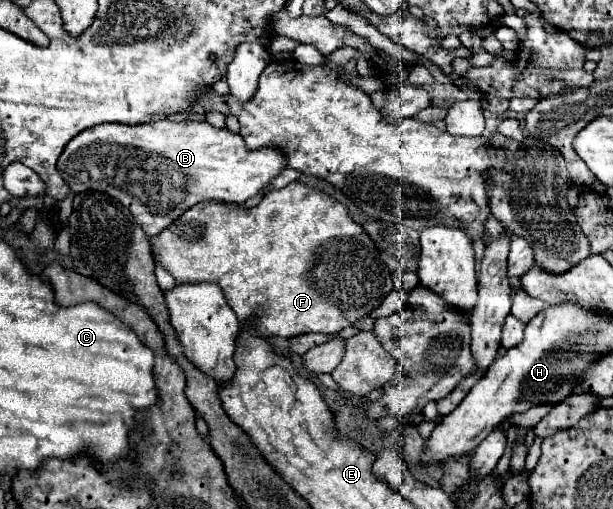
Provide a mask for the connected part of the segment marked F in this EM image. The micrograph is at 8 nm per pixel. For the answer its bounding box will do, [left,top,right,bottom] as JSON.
[150,183,394,339]

